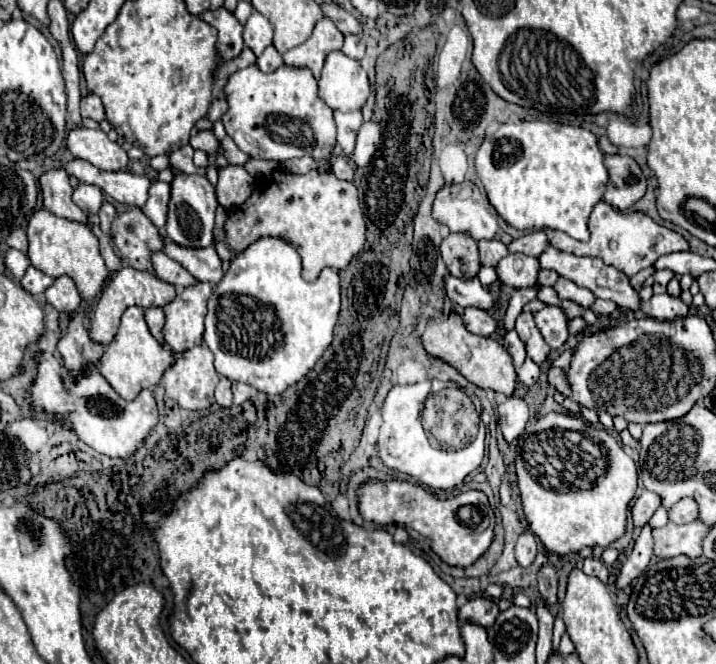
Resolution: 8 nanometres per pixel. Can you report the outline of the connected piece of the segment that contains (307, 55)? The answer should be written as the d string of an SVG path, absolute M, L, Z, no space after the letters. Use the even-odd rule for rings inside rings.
M323 17L311 37L289 49L285 55L283 55L283 61L285 65L295 65L295 67L309 67L315 75L315 79L321 77L321 69L323 69L323 63L325 63L325 57L331 53L331 51L341 51L343 49L343 33L335 27L335 23L329 19L329 17Z

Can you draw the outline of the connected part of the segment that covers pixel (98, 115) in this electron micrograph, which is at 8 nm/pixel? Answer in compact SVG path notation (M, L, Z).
M89 93L87 97L81 97L81 115L83 117L91 117L95 121L105 119L105 109L101 105L101 99L95 93Z

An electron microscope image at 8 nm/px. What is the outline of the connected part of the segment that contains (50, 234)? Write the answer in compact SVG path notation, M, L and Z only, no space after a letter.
M43 207L31 213L27 225L27 239L29 239L27 255L33 267L41 269L49 277L69 275L75 281L83 299L95 299L101 293L109 269L105 267L105 261L99 253L99 241L87 225L79 221L67 221L65 217L55 217L55 213Z

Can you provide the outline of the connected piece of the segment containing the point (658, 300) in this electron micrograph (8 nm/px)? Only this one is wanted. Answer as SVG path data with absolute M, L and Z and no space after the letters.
M663 293L663 295L653 295L653 299L647 303L643 301L641 311L653 319L665 321L665 319L675 319L675 317L685 317L689 313L689 307L681 301L681 297Z

